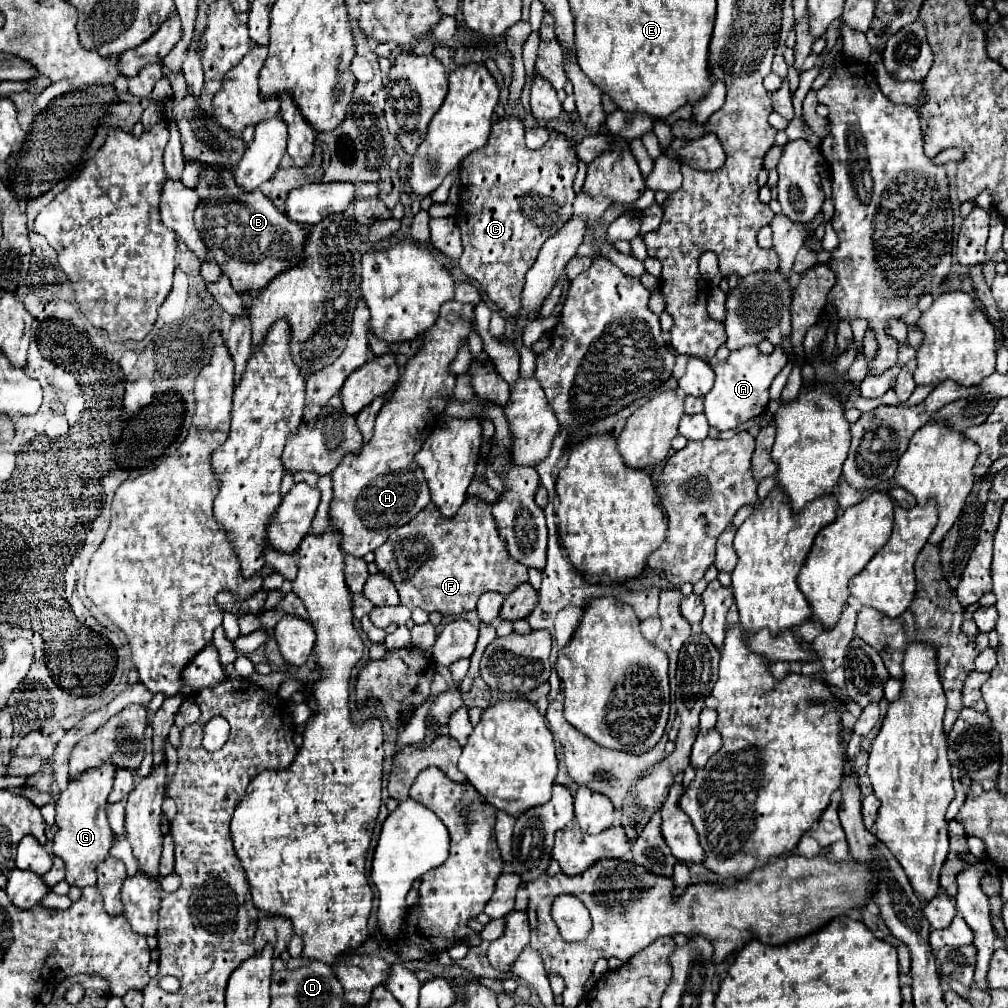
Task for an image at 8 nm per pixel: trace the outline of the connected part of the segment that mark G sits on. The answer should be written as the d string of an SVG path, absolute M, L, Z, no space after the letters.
M102 764L98 768L84 770L80 776L68 782L68 788L60 792L56 800L56 824L60 830L54 836L52 852L64 860L66 882L70 886L96 886L96 868L108 856L110 846L114 844L114 832L104 812L114 776L114 764Z

